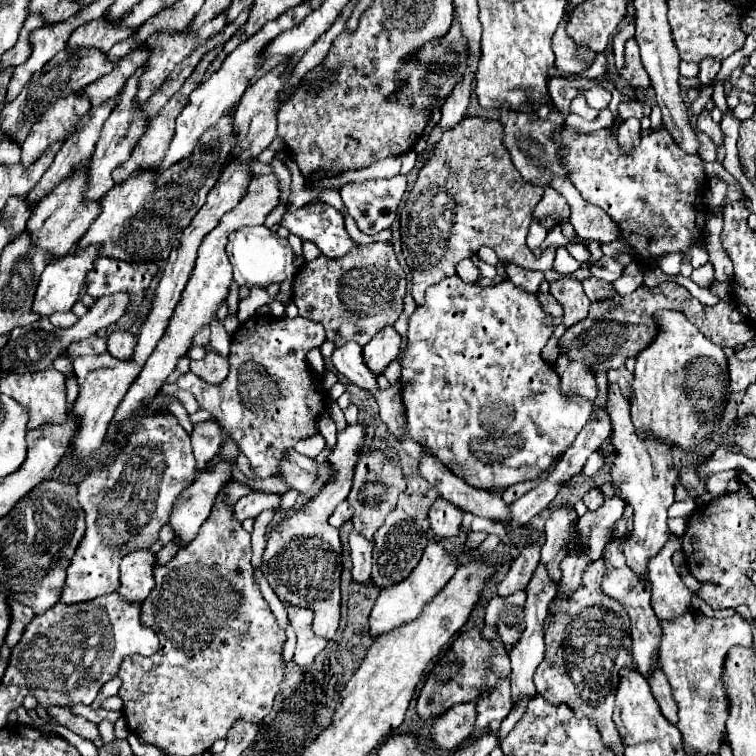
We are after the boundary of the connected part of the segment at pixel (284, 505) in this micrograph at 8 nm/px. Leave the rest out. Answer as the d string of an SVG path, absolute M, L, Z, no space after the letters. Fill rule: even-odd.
M289 489L287 493L283 493L281 495L281 507L277 507L277 511L275 513L285 513L285 511L289 511L291 507L293 507L293 503L295 503L295 499L297 499L297 491L293 491L293 489Z

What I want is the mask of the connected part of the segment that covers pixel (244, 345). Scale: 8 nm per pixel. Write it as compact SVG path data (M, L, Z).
M253 315L233 335L229 351L231 371L223 383L209 385L187 373L177 385L195 395L199 407L209 411L247 455L253 473L259 479L267 479L277 475L277 463L281 463L287 449L299 439L317 433L317 419L325 413L325 395L321 381L313 379L305 363L305 355L323 341L325 329L321 323L303 317L277 319L271 315Z

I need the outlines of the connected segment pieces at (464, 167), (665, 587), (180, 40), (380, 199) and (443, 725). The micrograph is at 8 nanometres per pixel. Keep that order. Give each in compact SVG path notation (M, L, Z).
M465 117L457 127L453 127L453 131L443 133L443 139L435 147L435 157L419 171L417 183L401 209L401 243L405 263L411 271L411 295L417 305L423 303L423 295L429 285L435 285L443 277L453 275L455 265L483 245L489 245L497 253L497 273L501 277L505 277L505 261L513 261L515 265L521 265L525 269L531 269L535 263L525 237L533 209L541 201L543 187L525 183L525 179L521 179L521 173L513 167L509 153L501 143L501 129L503 125L499 119Z
M671 539L665 547L649 559L649 581L653 585L653 609L659 619L673 619L691 607L691 591L681 581L671 563L675 551L681 551L681 541Z
M225 11L223 15L217 15L217 19L211 19L197 31L197 35L189 35L187 31L181 31L181 35L149 35L147 45L153 47L147 69L139 81L137 101L145 103L167 79L167 75L173 71L177 63L181 63L189 53L193 53L199 45L203 45L209 37L219 33L225 27Z
M395 175L391 179L369 179L369 181L361 181L361 183L345 183L339 189L339 193L347 207L347 213L355 219L357 227L367 235L375 235L383 229L389 229L391 223L395 221L397 207L403 199L405 189L407 189L407 177Z
M475 703L453 705L431 727L431 743L437 751L451 751L463 743L475 725Z

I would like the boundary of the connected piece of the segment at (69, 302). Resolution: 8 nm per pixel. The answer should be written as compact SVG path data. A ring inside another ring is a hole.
M85 247L81 251L73 249L69 255L63 255L61 259L53 259L53 263L49 263L47 269L41 273L41 281L37 285L37 293L33 301L33 311L39 313L41 317L49 317L55 311L71 311L73 303L79 301L81 297L85 277L93 267L95 259L99 257L99 251L101 247Z

